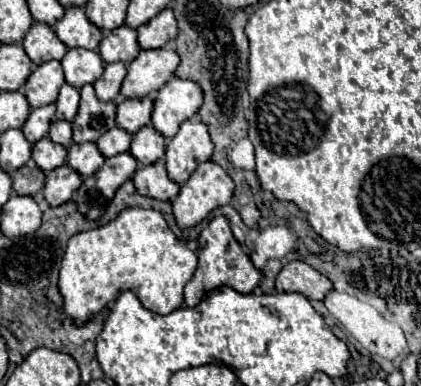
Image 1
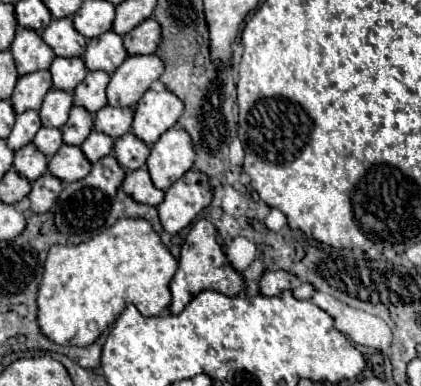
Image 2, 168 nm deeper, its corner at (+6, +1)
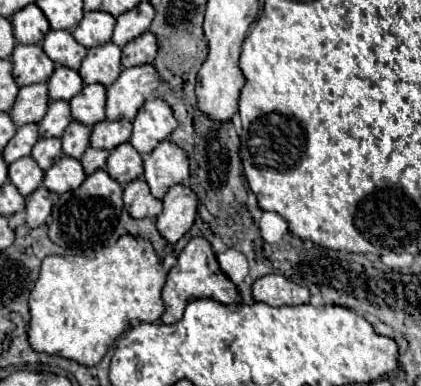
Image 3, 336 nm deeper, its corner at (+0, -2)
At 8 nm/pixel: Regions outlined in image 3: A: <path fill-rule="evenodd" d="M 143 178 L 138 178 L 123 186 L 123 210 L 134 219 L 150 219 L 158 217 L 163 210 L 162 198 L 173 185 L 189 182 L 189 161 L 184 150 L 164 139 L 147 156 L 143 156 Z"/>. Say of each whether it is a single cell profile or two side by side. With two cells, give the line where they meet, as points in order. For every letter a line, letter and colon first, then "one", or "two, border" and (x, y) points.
A: two, border (144, 178), (150, 192), (160, 200)

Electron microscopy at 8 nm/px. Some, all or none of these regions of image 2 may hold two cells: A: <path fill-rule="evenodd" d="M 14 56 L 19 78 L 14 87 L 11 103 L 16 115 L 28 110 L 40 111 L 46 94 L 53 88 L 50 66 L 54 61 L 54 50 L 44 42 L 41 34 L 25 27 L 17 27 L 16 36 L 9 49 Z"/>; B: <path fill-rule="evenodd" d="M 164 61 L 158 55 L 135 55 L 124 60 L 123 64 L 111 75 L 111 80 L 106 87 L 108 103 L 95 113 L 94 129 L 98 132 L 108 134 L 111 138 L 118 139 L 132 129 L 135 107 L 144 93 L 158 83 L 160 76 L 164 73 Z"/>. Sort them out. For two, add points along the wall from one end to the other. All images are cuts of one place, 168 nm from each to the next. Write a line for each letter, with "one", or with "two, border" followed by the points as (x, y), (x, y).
A: two, border (48, 69), (38, 69), (19, 76)
B: two, border (107, 104), (121, 106), (134, 107)

